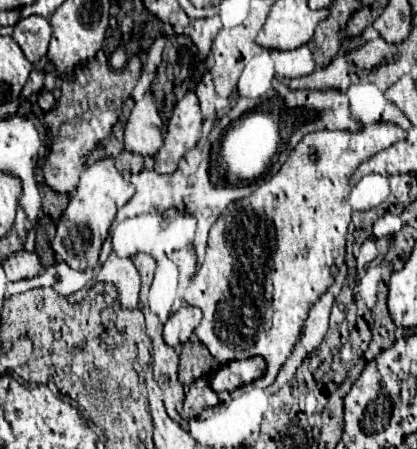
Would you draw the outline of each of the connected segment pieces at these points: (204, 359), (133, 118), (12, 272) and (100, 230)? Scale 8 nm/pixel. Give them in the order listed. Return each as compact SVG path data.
M191 336L183 344L181 354L179 354L179 380L181 380L181 384L189 386L197 378L207 376L211 372L211 364L213 364L213 356L205 348L205 344L201 344L197 340L197 336Z
M147 90L145 96L135 104L125 126L125 150L137 152L141 156L155 156L163 146L161 134L163 120L159 116L153 92Z
M15 252L3 262L5 274L9 280L23 280L23 278L33 278L41 272L41 262L35 252Z
M113 158L97 160L95 164L87 166L81 174L77 190L69 198L69 206L65 208L59 224L57 234L51 242L55 254L67 262L75 270L89 270L95 268L101 252L101 244L107 238L109 226L117 214L117 210L129 202L129 198L135 194L135 186L127 182L121 172L115 168Z

